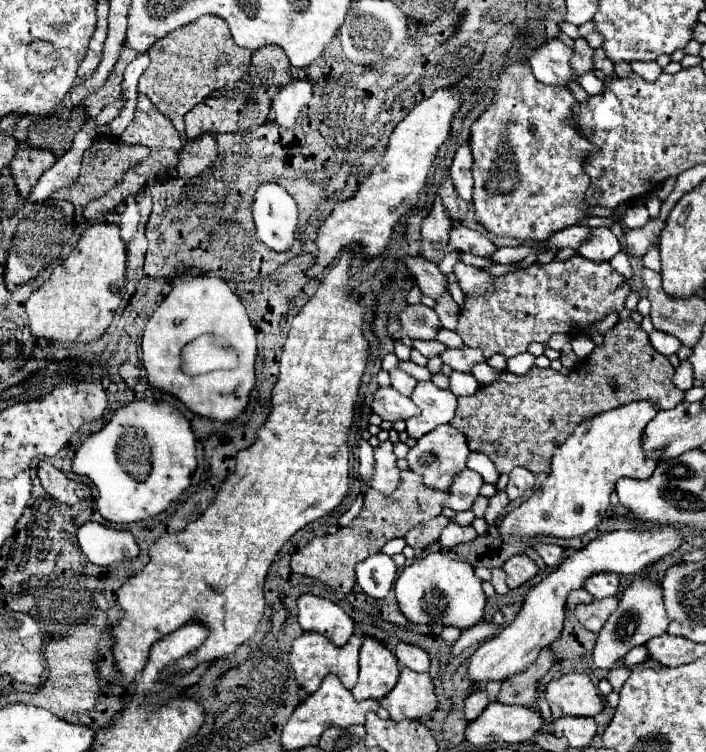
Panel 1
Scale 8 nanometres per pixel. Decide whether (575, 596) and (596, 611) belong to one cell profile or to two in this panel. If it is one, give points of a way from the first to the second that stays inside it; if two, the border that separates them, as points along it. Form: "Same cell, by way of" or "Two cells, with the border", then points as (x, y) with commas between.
Two cells, with the border (573, 609), (576, 608), (578, 605), (590, 604), (592, 601), (595, 601), (595, 599)

